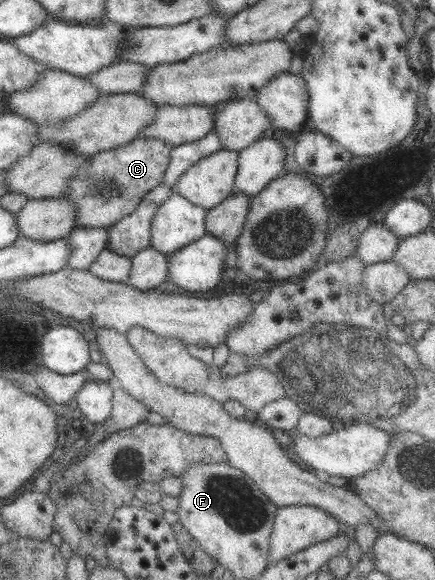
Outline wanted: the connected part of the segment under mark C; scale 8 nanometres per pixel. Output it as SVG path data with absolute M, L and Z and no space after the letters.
M137 136L129 144L91 155L59 196L75 204L76 226L110 227L131 214L144 194L162 182L171 149L161 139Z

